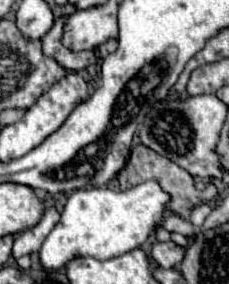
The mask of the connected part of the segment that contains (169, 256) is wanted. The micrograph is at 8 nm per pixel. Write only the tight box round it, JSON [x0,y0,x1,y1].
[152,241,186,267]

